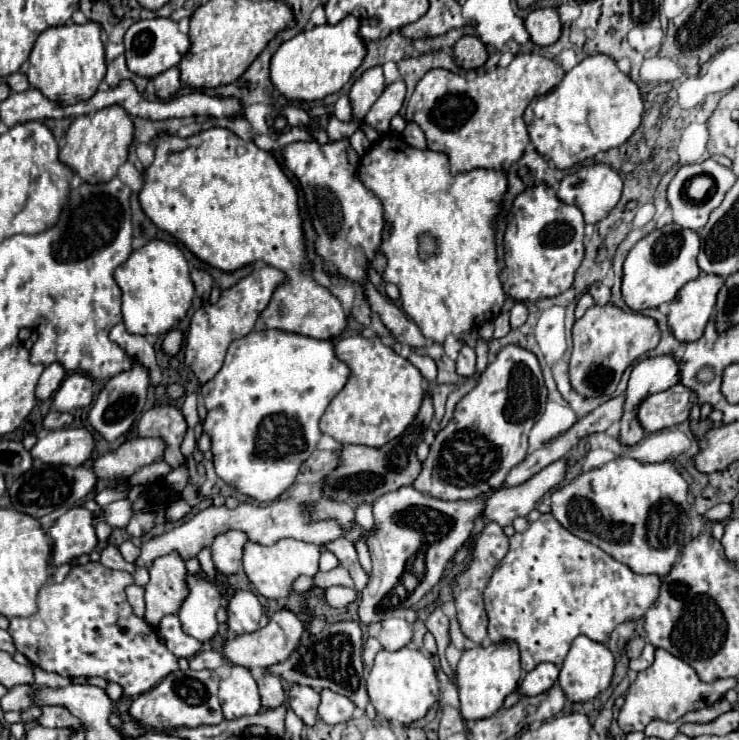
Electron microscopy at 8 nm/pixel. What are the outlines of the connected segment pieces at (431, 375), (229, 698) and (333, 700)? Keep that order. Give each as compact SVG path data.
M411 354L409 356L409 362L419 368L419 372L423 374L423 380L427 384L433 384L435 382L435 376L437 376L437 366L435 362L429 358L429 356L419 356L419 354Z
M231 666L229 676L219 684L219 700L227 720L259 712L261 700L249 668Z
M323 690L321 692L319 718L325 724L349 722L353 718L353 712L355 712L355 704L347 696L341 696L341 694L331 692L331 690Z

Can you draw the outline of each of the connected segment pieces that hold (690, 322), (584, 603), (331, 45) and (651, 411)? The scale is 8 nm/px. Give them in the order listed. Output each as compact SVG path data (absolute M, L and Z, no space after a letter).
M701 272L699 278L687 282L677 292L675 300L669 304L669 326L677 340L693 342L703 336L723 282L723 276Z
M541 514L525 532L509 538L509 552L487 582L485 608L489 616L489 638L491 642L515 640L521 650L523 670L533 670L541 662L561 666L571 642L579 634L585 634L595 642L607 642L617 624L631 618L639 620L659 596L659 586L659 576L641 576L631 572L625 564L613 560L601 548L571 534L551 514Z
M345 16L339 24L313 26L283 42L271 60L273 86L283 96L301 102L321 100L327 94L339 92L349 82L365 56L365 44L357 36L359 26L361 20L357 20L355 16Z
M675 384L659 394L651 394L639 408L639 420L645 432L657 432L689 420L689 412L695 406L695 392L683 384Z

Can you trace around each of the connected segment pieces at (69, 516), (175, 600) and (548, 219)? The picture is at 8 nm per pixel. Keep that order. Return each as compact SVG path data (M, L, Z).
M75 506L67 510L49 530L53 540L53 564L65 564L75 556L89 554L97 546L97 534L93 526L93 514Z
M171 552L153 560L149 568L151 580L145 586L145 618L157 626L161 616L177 614L181 600L185 598L185 560L179 552Z
M541 182L517 194L511 204L503 236L507 271L504 291L517 302L535 302L569 290L585 256L583 230L585 220L581 210L561 202L549 184Z

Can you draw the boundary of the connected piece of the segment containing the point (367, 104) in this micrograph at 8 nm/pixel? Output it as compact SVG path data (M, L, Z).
M373 66L365 70L355 84L349 90L349 102L351 102L351 112L355 118L365 118L379 94L385 88L385 78L381 66Z

